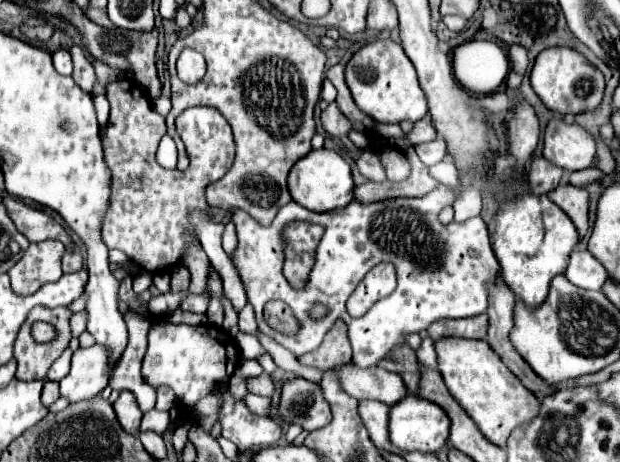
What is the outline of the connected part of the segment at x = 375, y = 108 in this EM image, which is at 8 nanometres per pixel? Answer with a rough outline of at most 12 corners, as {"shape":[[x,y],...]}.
{"shape":[[372,41],[346,63],[358,109],[378,123],[428,113],[402,45]]}

